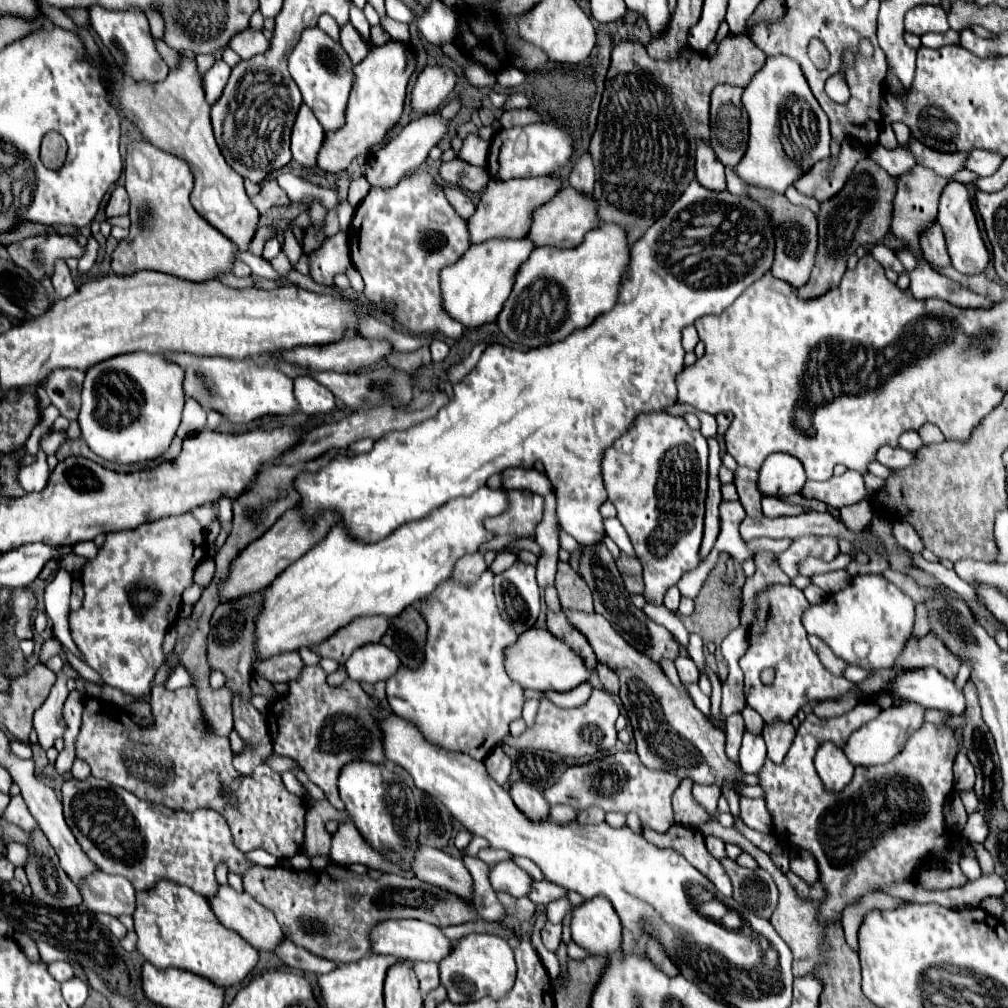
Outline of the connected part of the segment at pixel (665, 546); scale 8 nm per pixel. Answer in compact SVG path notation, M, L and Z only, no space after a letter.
M665 412L638 414L634 418L634 424L618 440L614 440L614 444L610 448L606 448L606 454L602 454L602 478L604 478L604 486L608 490L608 500L612 500L612 504L616 506L618 520L626 528L630 540L634 544L636 556L638 556L638 560L640 560L640 564L644 568L644 598L646 598L648 604L662 606L666 590L670 586L678 584L682 574L694 570L700 564L700 544L702 544L702 534L704 534L704 498L706 498L706 478L708 478L706 460L708 460L708 444L706 444L706 438L700 434L700 430L692 430L692 428L684 426L682 418L676 418L676 416Z

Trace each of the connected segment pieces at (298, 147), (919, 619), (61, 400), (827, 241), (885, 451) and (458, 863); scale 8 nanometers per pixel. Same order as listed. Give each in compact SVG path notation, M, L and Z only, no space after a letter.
M300 106L294 128L292 128L292 158L304 166L316 166L316 154L322 146L324 132L318 124L318 118L306 108Z
M922 604L916 606L916 624L914 624L914 636L926 636L930 632L928 624L928 612Z
M66 368L66 370L54 370L44 382L44 388L52 404L68 420L78 418L78 408L82 406L82 400L80 400L82 380L84 380L84 372Z
M864 158L856 164L844 190L838 196L820 202L820 212L818 212L820 244L818 244L812 276L808 284L800 288L802 298L814 298L838 286L846 272L848 256L854 254L858 246L876 244L886 236L890 228L894 192L896 192L894 178L886 170L882 170L876 162L872 162L870 158Z
M882 446L876 454L876 460L888 468L894 468L894 470L902 470L910 464L914 464L914 456L916 452L910 452L910 450L904 450L904 448L890 448L890 446Z
M422 846L416 854L416 862L406 868L412 868L416 876L428 884L454 892L460 898L472 900L472 878L460 858L454 858L436 848Z

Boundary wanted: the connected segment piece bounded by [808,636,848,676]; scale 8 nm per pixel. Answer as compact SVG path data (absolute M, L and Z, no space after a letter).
M808 636L808 640L810 640L810 646L814 648L814 652L818 654L818 658L822 660L822 666L828 670L828 672L832 672L834 676L842 676L842 672L846 670L846 662L842 662L838 656L834 656L834 652L820 640L820 638L816 638L816 636Z

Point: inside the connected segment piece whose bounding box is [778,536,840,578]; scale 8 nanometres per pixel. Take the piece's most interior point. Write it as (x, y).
(825, 548)

